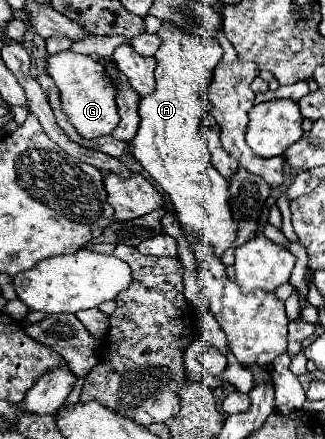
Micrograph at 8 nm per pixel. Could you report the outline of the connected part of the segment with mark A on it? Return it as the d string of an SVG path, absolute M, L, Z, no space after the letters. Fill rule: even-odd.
M163 22L159 30L161 48L157 50L155 90L139 102L139 132L133 144L133 156L153 176L153 180L169 194L181 230L197 236L213 248L217 258L235 246L237 228L229 206L229 182L211 164L211 154L199 133L207 104L201 100L213 68L219 64L223 50L211 38L197 38L181 32L173 24Z

